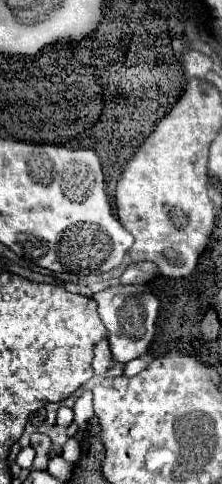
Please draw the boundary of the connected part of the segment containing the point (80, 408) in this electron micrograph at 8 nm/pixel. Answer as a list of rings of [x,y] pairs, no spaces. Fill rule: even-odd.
[[[84,392],[78,400],[76,400],[76,404],[74,404],[74,422],[78,424],[78,430],[82,432],[82,430],[86,430],[86,424],[88,424],[88,420],[92,418],[92,394],[90,392]]]

